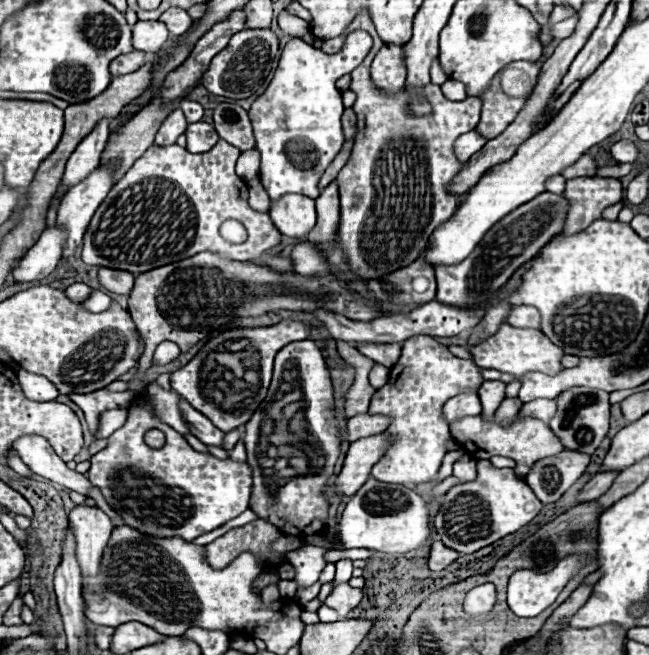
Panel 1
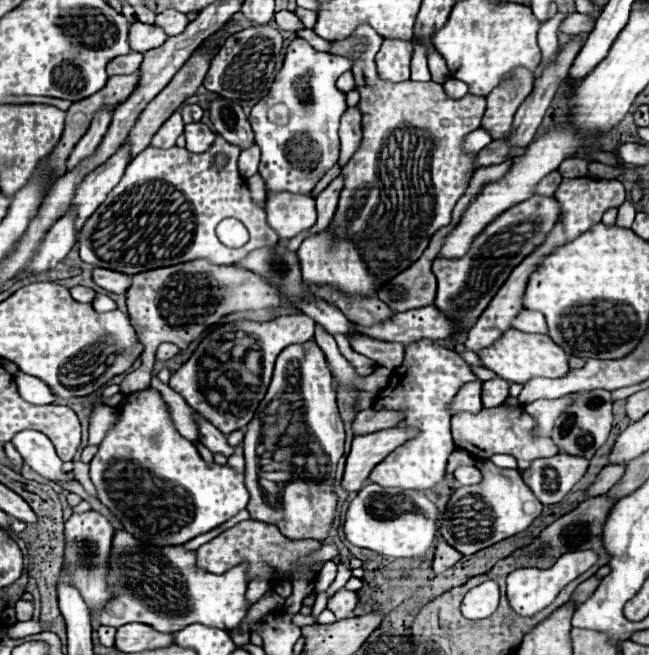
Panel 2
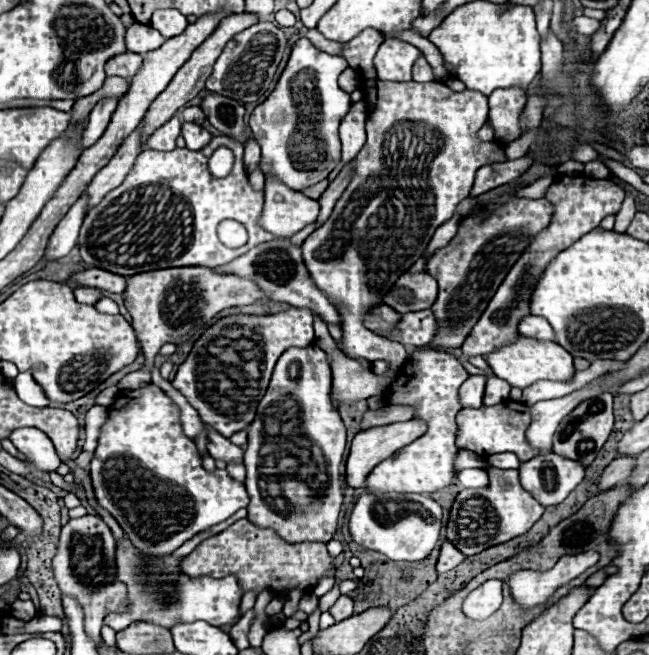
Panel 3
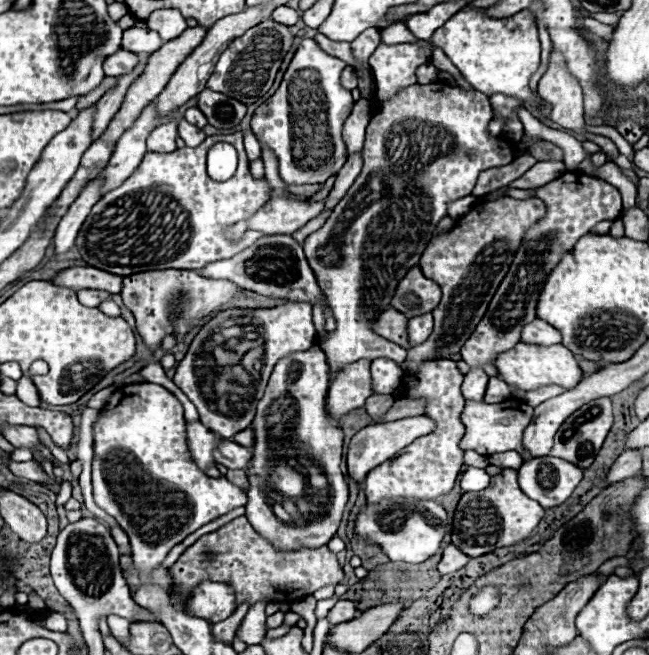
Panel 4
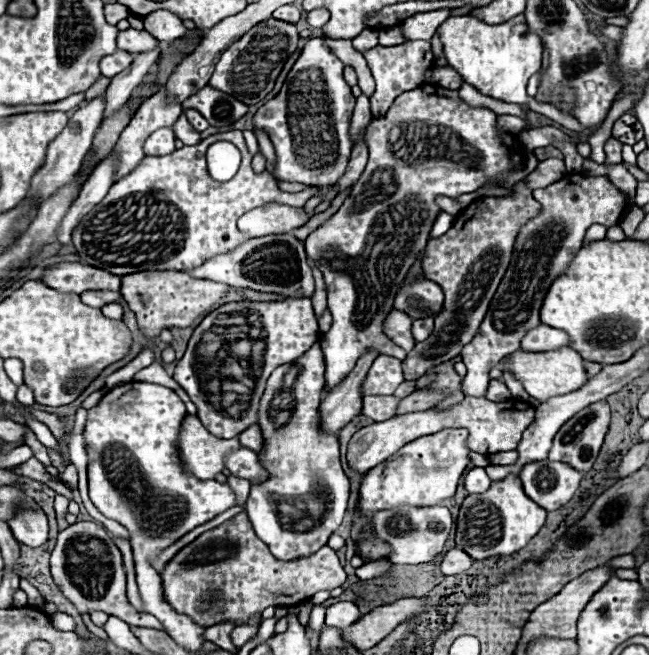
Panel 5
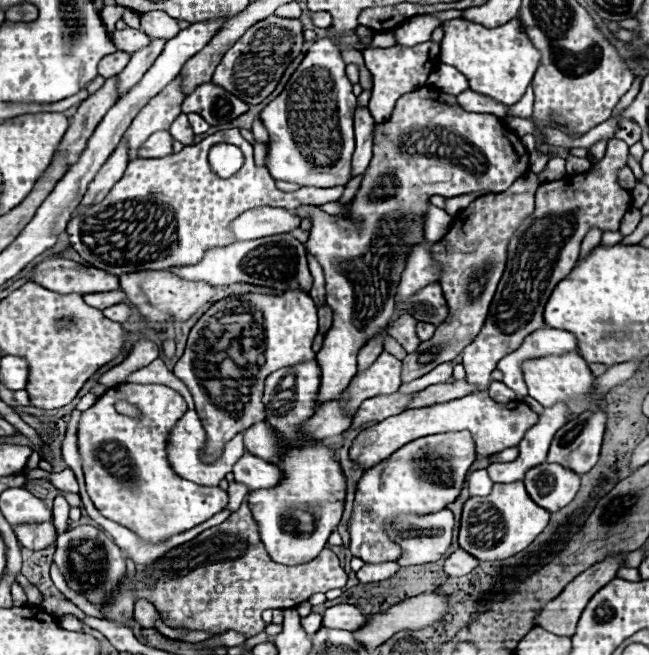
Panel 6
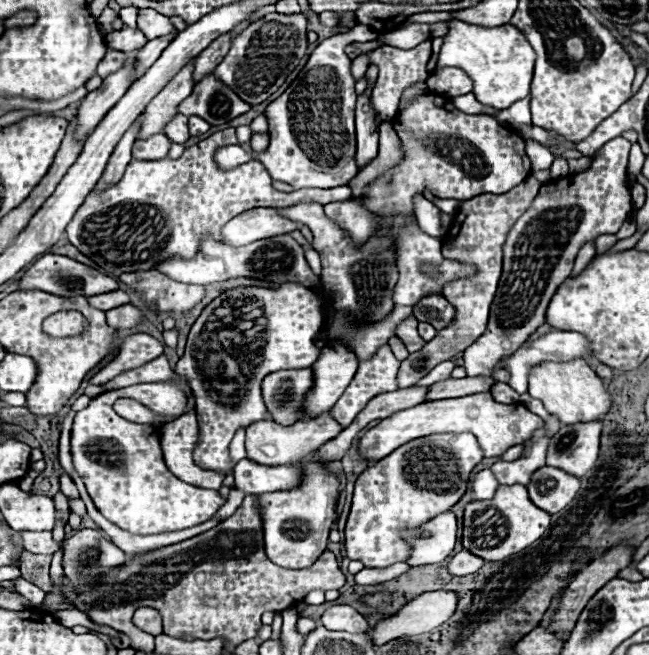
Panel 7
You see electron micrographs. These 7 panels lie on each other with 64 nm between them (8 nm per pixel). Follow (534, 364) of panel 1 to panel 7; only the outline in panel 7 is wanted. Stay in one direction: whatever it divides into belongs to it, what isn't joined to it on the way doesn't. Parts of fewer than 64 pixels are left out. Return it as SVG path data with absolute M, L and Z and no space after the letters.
M582 358L570 362L542 362L542 366L534 366L528 378L528 392L532 398L542 400L550 414L558 414L560 422L566 426L602 420L610 408L610 394L604 382L586 362L582 362Z

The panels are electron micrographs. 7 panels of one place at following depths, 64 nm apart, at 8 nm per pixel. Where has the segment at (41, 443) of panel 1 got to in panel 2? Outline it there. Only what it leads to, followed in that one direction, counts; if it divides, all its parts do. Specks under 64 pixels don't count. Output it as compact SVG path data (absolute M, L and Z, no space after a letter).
M22 430L12 438L14 448L22 454L24 462L44 476L46 480L56 480L56 482L76 482L76 478L70 476L70 472L62 470L62 460L56 456L56 450L52 442L36 430Z

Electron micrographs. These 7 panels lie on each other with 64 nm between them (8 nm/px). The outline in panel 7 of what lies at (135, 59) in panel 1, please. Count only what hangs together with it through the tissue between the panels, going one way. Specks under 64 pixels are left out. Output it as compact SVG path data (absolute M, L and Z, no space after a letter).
M110 50L98 64L98 76L106 78L106 76L114 74L114 70L120 70L124 66L124 62L126 62L126 54L118 54L118 50Z

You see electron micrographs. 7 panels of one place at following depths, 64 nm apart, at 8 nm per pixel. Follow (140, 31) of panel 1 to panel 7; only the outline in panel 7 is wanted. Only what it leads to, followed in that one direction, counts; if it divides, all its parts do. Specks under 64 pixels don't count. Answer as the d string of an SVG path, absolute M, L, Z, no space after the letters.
M122 28L122 30L112 30L106 34L106 42L112 50L120 50L120 52L132 52L142 48L148 40L140 30L134 28Z

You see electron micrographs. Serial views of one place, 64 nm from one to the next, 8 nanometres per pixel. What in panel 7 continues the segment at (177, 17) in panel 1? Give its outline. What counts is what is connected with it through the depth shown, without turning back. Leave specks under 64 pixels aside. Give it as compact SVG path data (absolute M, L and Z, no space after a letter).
M138 10L138 28L146 34L148 40L160 38L162 34L176 32L170 18L166 18L164 14L158 14L156 10Z

